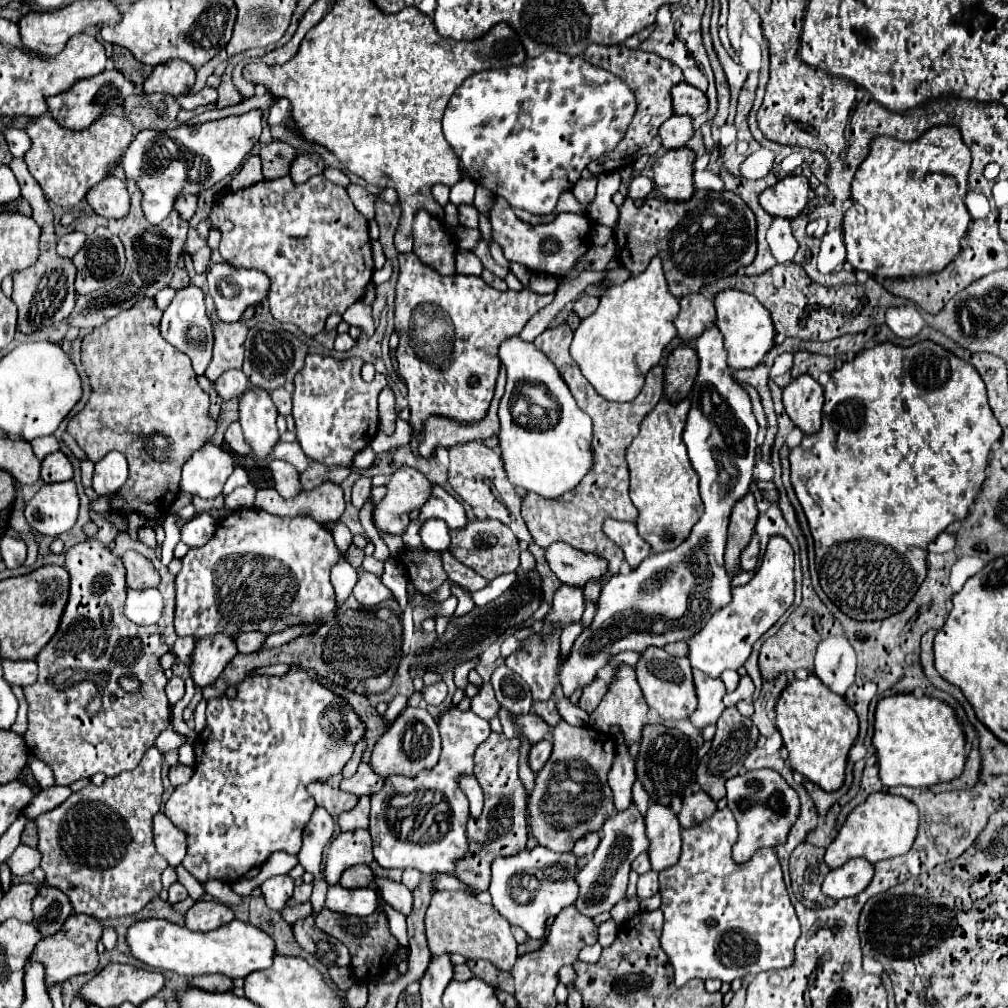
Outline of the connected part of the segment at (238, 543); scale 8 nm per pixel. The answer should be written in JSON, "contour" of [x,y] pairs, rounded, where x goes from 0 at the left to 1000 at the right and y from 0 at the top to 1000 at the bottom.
{"contour":[[[237,505],[219,517],[205,541],[188,545],[182,553],[182,564],[176,570],[174,626],[178,632],[191,630],[195,634],[217,626],[227,630],[261,626],[267,630],[279,626],[283,622],[281,614],[289,610],[299,610],[299,618],[311,618],[314,610],[324,610],[332,604],[332,586],[326,576],[326,566],[334,555],[336,547],[328,529],[314,517],[309,517],[309,513],[279,515],[255,505]]]}

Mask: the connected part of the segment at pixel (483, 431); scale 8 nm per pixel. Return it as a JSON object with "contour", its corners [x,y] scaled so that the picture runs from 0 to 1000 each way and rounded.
{"contour":[[[497,362],[495,374],[493,374],[493,386],[491,394],[485,404],[483,416],[471,420],[471,422],[447,422],[447,418],[428,418],[424,422],[424,434],[420,434],[420,441],[416,441],[416,447],[420,453],[428,453],[432,445],[438,441],[441,445],[455,441],[455,439],[465,439],[465,438],[479,438],[483,434],[489,434],[495,428],[495,416],[493,416],[493,406],[495,398],[501,390],[501,364]]]}

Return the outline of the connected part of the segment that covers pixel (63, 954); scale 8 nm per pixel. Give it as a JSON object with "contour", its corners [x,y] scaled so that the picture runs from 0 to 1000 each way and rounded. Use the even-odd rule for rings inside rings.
{"contour":[[[70,908],[64,916],[63,922],[51,930],[43,930],[33,945],[31,945],[31,953],[37,953],[45,959],[45,977],[57,977],[63,975],[64,971],[72,969],[72,967],[80,967],[80,965],[90,965],[96,961],[96,936],[100,932],[100,918],[86,908]]]}

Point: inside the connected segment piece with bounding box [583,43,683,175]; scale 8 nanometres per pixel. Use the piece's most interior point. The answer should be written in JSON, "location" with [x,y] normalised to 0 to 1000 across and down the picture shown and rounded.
{"location":[645,76]}

